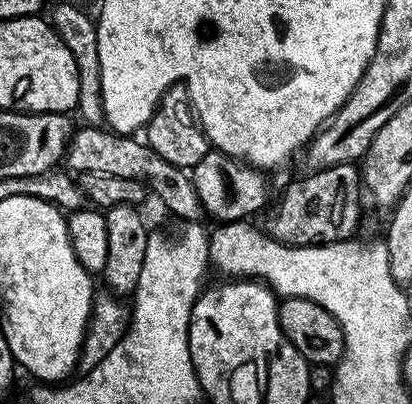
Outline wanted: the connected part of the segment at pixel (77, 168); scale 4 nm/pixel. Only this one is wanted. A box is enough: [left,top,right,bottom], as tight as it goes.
[64,124,204,223]

